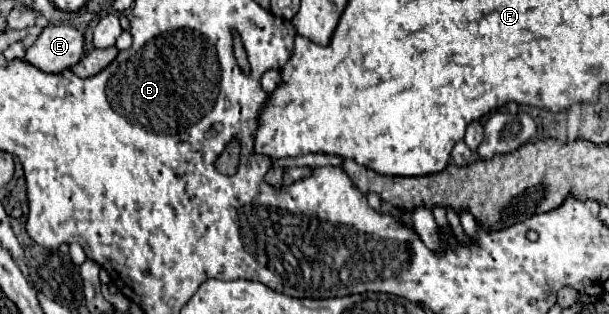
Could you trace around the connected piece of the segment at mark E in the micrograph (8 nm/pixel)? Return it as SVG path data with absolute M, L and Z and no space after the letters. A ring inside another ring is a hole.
M47 26L27 50L25 62L43 72L63 72L85 54L83 34L75 26Z

